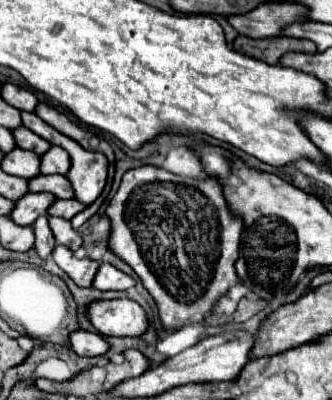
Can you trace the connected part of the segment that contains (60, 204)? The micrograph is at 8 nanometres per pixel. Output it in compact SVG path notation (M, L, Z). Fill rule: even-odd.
M57 198L49 208L47 208L47 214L49 216L61 216L61 218L65 218L65 220L71 220L77 212L81 212L85 206L81 204L81 202L77 202L75 198L71 198L71 200L61 200L61 198Z

